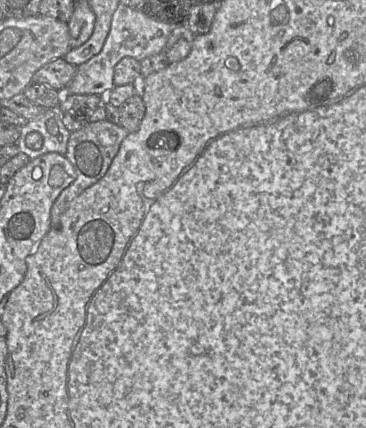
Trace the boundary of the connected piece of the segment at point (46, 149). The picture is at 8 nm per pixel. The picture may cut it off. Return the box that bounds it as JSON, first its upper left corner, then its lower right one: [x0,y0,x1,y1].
[16,109,70,160]

